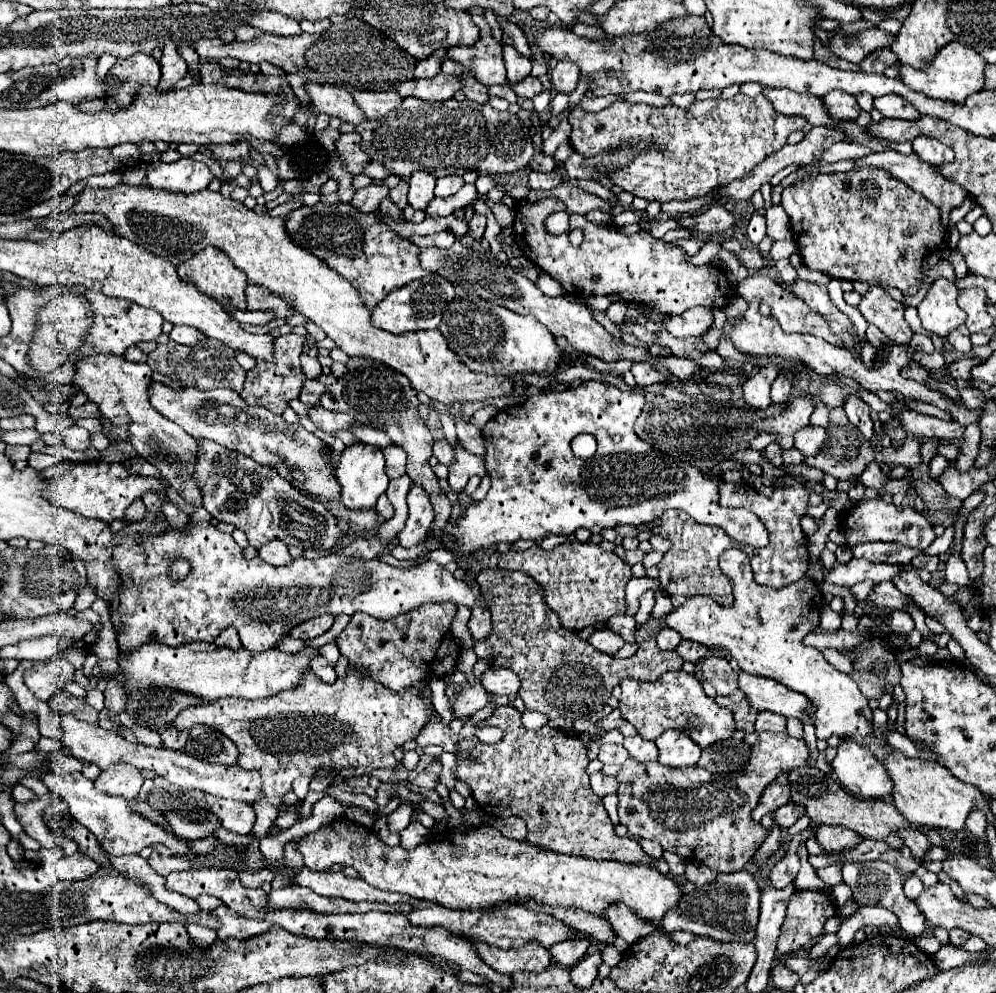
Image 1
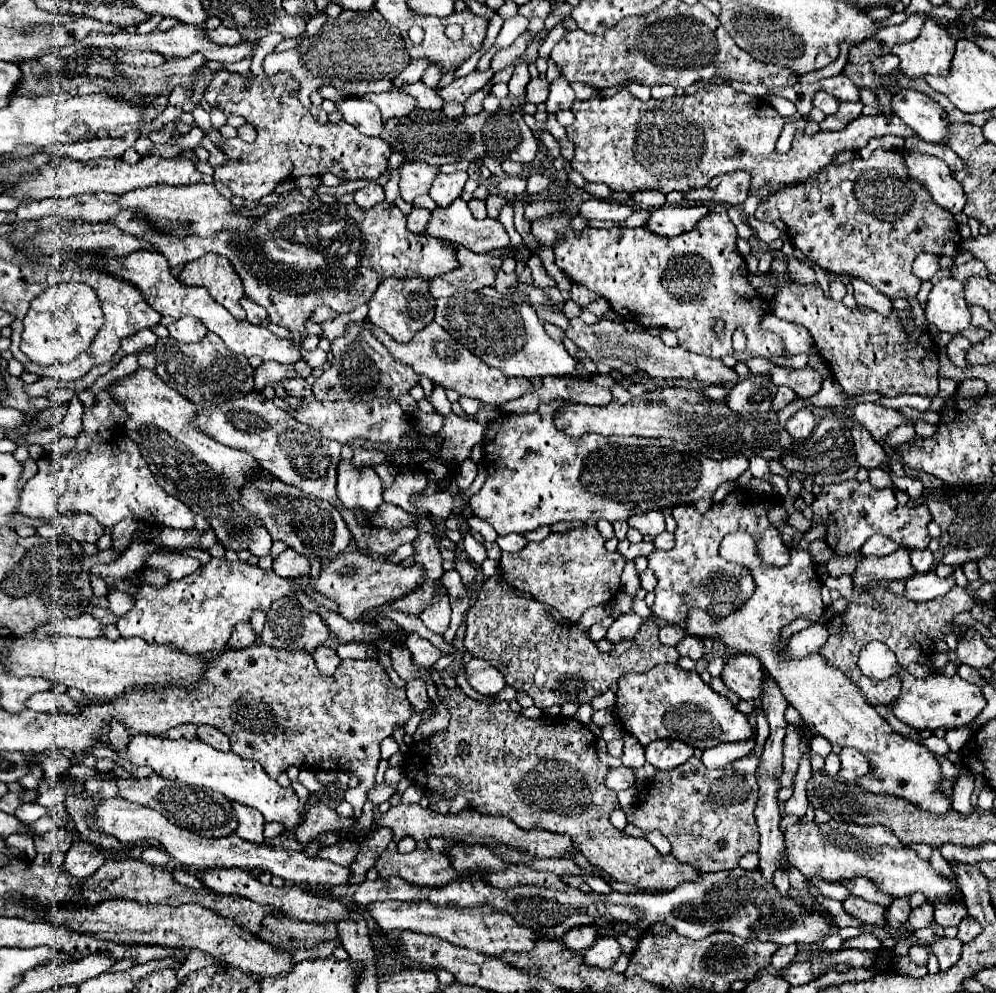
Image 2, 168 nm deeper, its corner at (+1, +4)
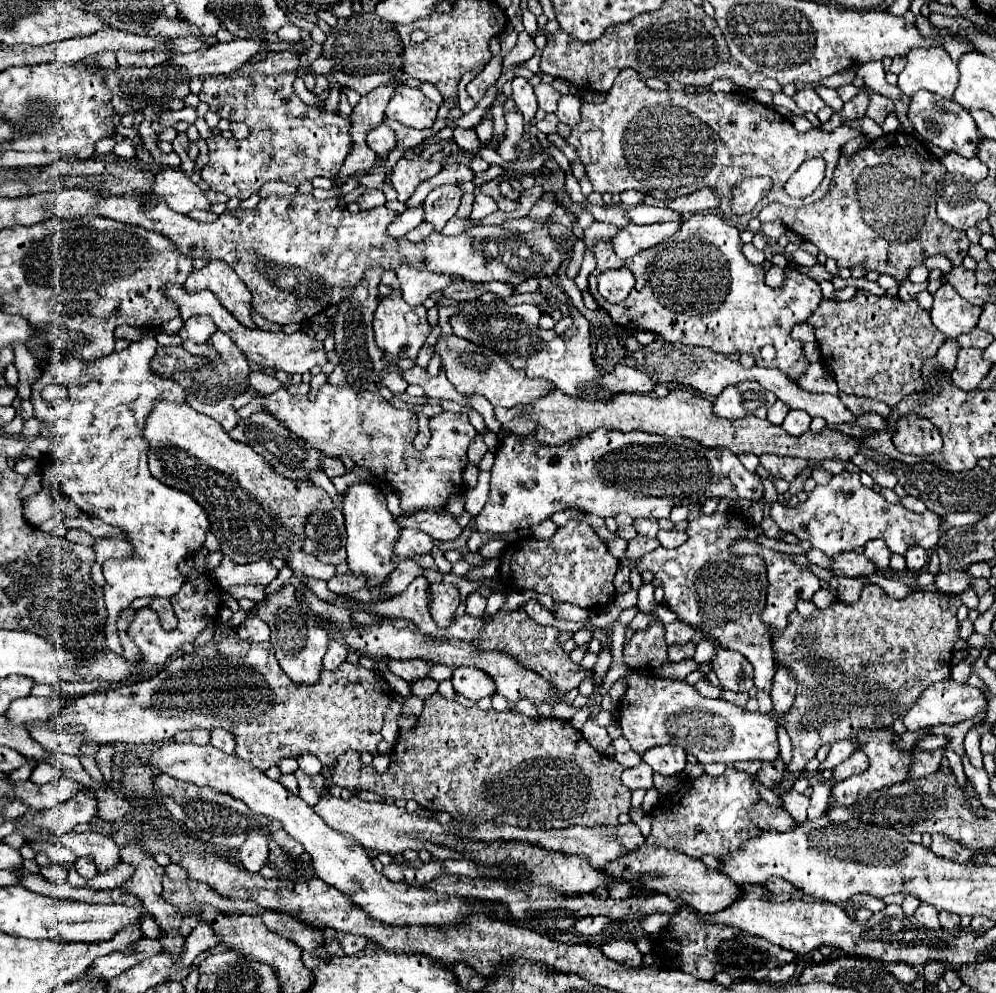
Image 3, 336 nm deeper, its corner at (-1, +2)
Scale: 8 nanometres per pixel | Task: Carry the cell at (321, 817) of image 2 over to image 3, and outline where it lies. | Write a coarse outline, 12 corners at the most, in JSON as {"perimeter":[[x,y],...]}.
{"perimeter":[[295,773],[299,797],[309,805],[317,805],[325,793],[327,777],[323,773]]}

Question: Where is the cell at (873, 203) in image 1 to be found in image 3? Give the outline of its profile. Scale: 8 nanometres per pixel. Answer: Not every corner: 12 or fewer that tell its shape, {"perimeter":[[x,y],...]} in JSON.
{"perimeter":[[913,135],[839,157],[781,219],[837,267],[899,285],[971,241],[935,213],[947,173]]}

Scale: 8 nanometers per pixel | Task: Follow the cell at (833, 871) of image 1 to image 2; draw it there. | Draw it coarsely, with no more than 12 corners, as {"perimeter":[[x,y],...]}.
{"perimeter":[[849,879],[843,885],[865,901],[889,907],[891,895],[879,893],[871,881]]}

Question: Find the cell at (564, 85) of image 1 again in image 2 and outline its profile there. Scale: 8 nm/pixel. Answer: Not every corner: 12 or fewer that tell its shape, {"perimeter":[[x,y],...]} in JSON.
{"perimeter":[[567,79],[551,83],[547,113],[571,109],[575,93]]}

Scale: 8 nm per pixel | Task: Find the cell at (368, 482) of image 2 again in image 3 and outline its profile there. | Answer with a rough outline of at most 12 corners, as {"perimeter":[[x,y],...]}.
{"perimeter":[[349,485],[343,515],[347,565],[369,587],[393,571],[401,527],[385,495]]}

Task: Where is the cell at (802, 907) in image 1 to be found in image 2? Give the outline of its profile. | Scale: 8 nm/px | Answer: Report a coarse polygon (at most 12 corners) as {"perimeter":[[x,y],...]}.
{"perimeter":[[789,947],[773,955],[771,967],[775,971],[789,967],[797,951],[789,951]]}

